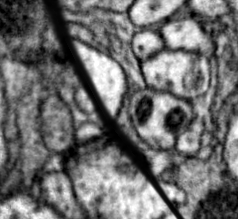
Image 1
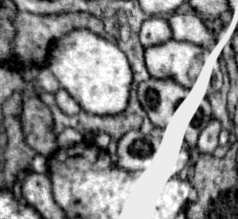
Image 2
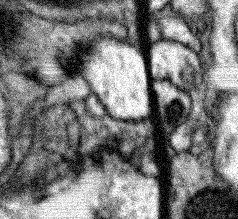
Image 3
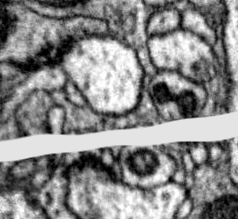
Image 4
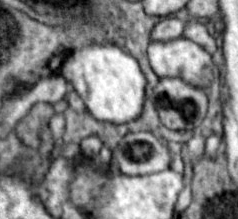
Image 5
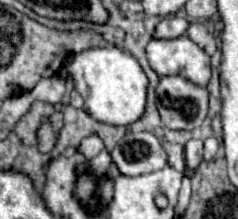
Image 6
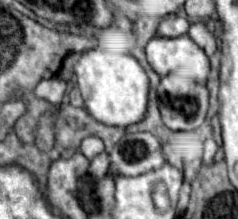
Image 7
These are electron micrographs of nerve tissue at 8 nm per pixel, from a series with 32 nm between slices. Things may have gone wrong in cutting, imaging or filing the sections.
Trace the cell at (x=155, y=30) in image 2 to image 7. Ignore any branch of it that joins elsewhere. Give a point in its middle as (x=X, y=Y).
(x=175, y=26)

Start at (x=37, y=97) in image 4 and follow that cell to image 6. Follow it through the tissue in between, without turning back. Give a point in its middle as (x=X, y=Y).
(x=26, y=130)

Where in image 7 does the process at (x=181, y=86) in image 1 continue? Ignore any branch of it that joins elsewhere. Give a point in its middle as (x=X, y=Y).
(x=167, y=54)

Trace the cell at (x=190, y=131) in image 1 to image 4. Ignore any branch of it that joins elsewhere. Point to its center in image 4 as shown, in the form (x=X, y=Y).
(x=199, y=150)

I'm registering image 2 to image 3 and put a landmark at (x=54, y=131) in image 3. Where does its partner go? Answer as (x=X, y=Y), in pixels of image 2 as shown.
(x=31, y=126)

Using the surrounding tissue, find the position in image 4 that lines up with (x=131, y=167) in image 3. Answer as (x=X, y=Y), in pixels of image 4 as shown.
(x=114, y=175)

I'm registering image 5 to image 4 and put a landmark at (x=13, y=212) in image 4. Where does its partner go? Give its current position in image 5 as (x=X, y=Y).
(x=13, y=208)

